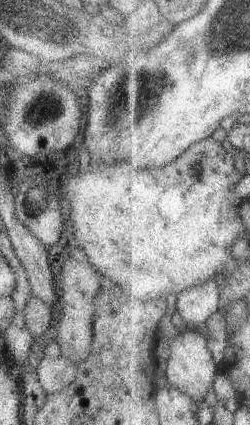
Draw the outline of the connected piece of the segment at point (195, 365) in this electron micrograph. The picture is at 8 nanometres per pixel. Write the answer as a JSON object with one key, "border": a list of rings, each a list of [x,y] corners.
{"border":[[[194,329],[182,330],[179,335],[171,340],[169,349],[169,360],[163,380],[171,386],[182,390],[184,394],[191,396],[198,404],[204,406],[203,399],[209,393],[209,389],[215,383],[215,377],[221,371],[220,365],[215,363],[211,351],[209,351],[209,338],[203,338]]]}

